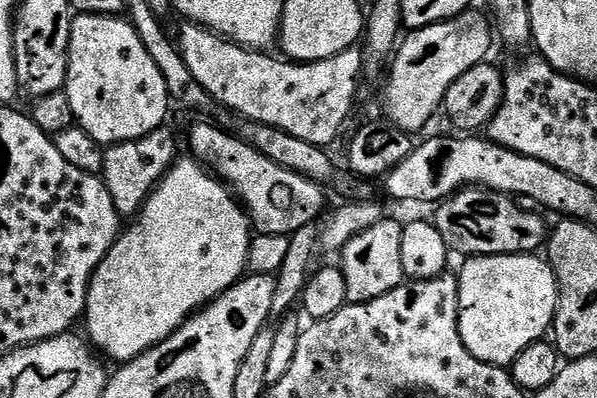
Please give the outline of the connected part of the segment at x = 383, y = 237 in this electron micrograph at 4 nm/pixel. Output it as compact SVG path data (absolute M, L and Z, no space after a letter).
M385 218L379 220L370 230L362 230L338 253L338 267L342 278L346 278L346 294L348 303L361 304L370 302L374 298L382 298L399 284L405 283L406 277L402 270L402 230L401 221Z

